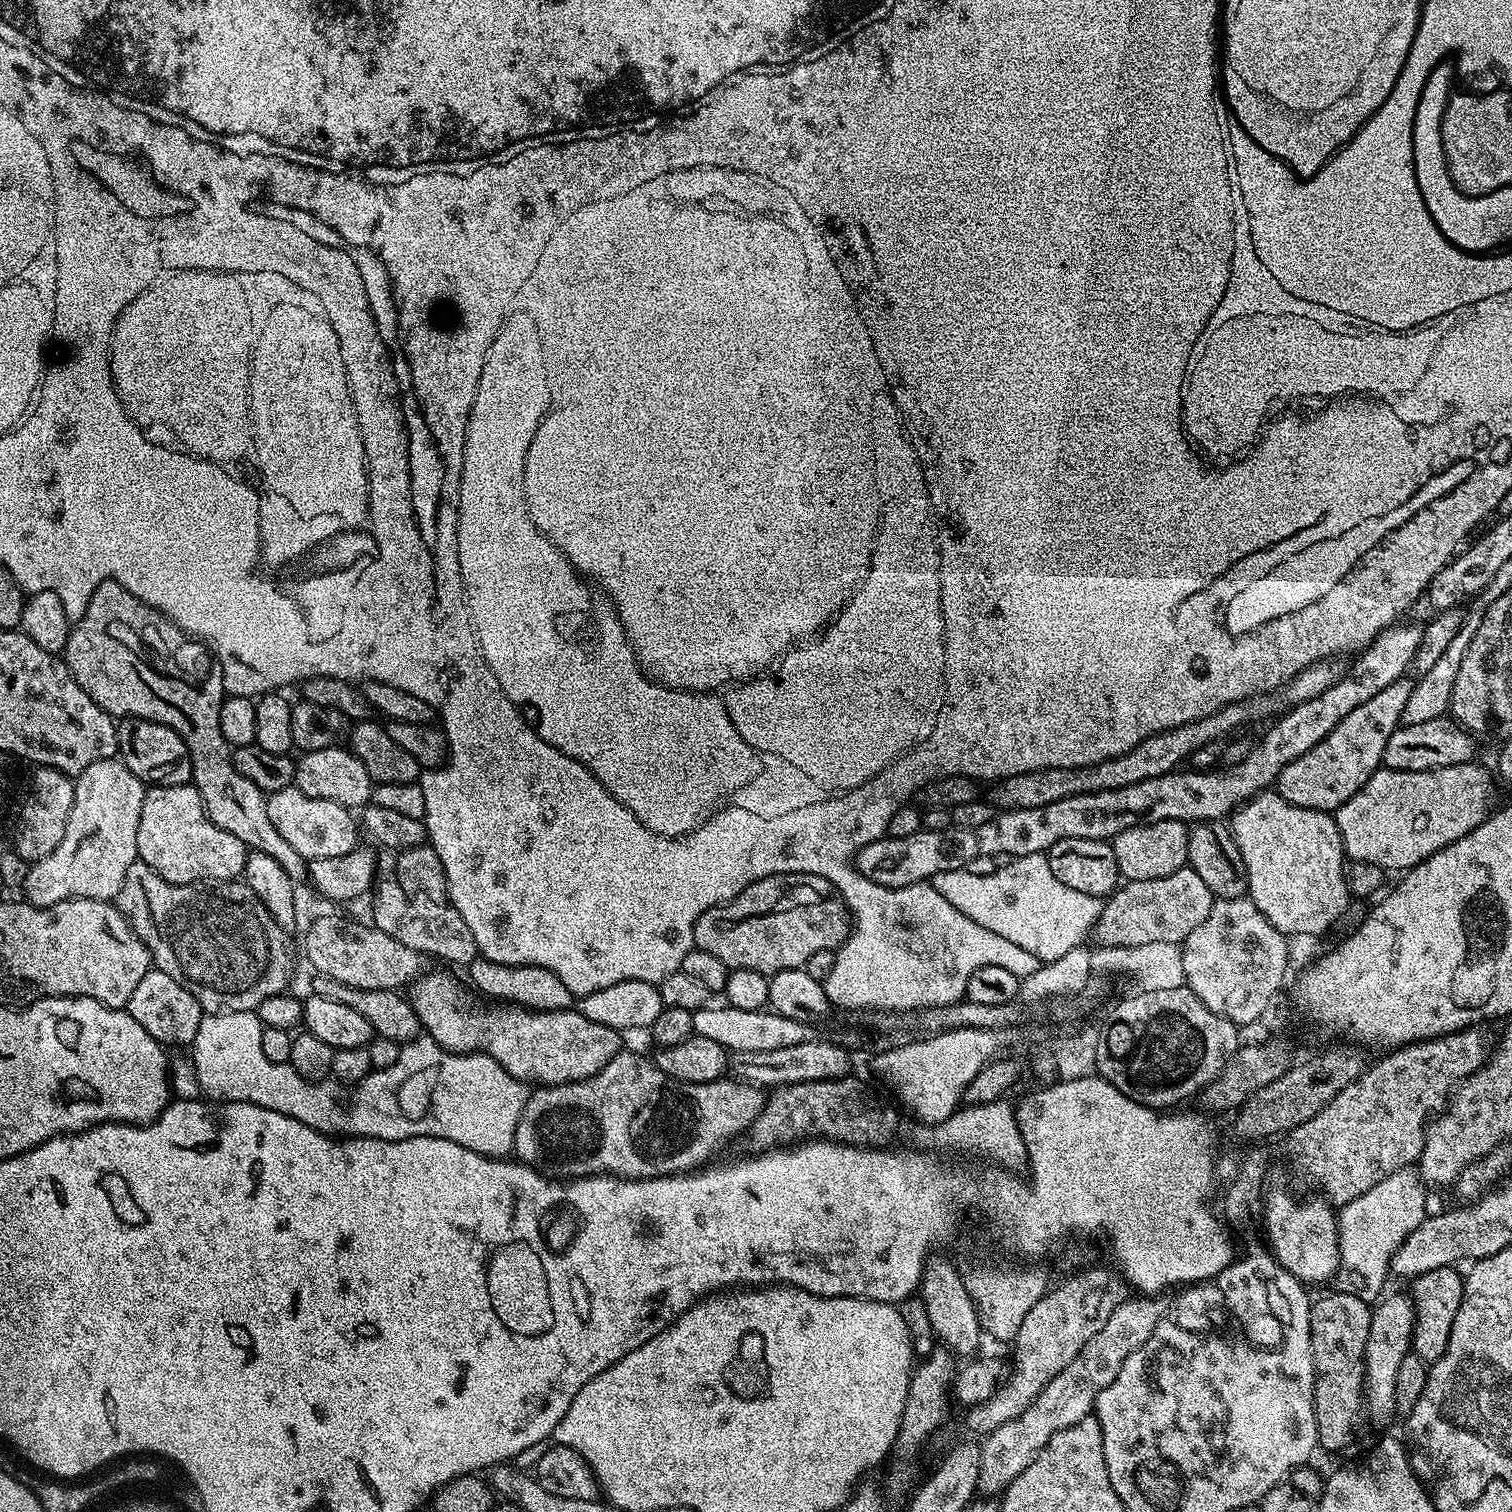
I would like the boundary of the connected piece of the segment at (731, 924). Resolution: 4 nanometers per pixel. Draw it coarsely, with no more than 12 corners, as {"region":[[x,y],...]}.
{"region":[[762,878],[698,918],[729,968],[803,968],[850,913],[826,878]]}

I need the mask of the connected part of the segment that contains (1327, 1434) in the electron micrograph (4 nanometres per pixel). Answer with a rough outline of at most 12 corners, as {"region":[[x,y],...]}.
{"region":[[1313,1299],[1314,1414],[1321,1449],[1356,1436],[1372,1308]]}

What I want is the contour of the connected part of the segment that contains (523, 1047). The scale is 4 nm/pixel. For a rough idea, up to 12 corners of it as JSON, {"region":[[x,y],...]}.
{"region":[[433,969],[443,1049],[484,1052],[512,1077],[585,1080],[623,1035],[577,1009],[466,1008]]}

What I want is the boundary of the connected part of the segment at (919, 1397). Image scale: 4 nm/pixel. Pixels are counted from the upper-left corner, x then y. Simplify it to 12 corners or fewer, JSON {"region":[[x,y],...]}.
{"region":[[936,1346],[913,1367],[895,1455],[947,1422],[958,1364]]}

